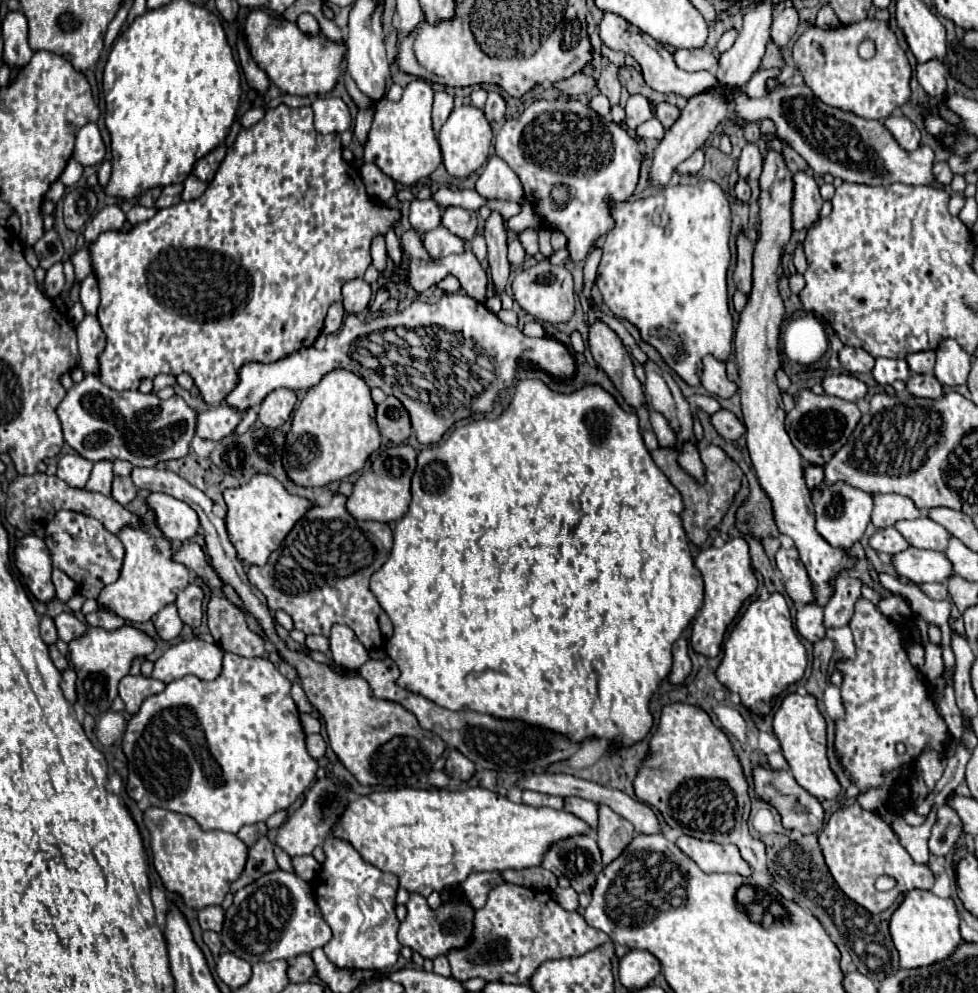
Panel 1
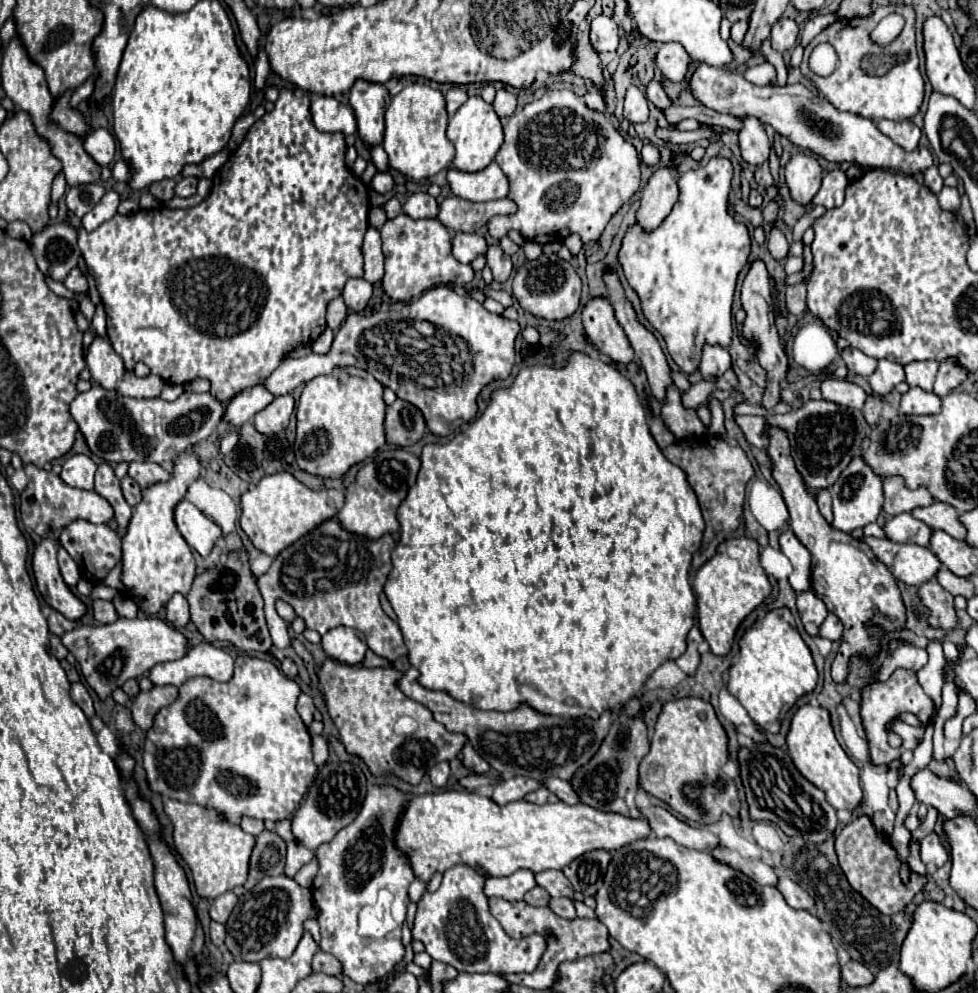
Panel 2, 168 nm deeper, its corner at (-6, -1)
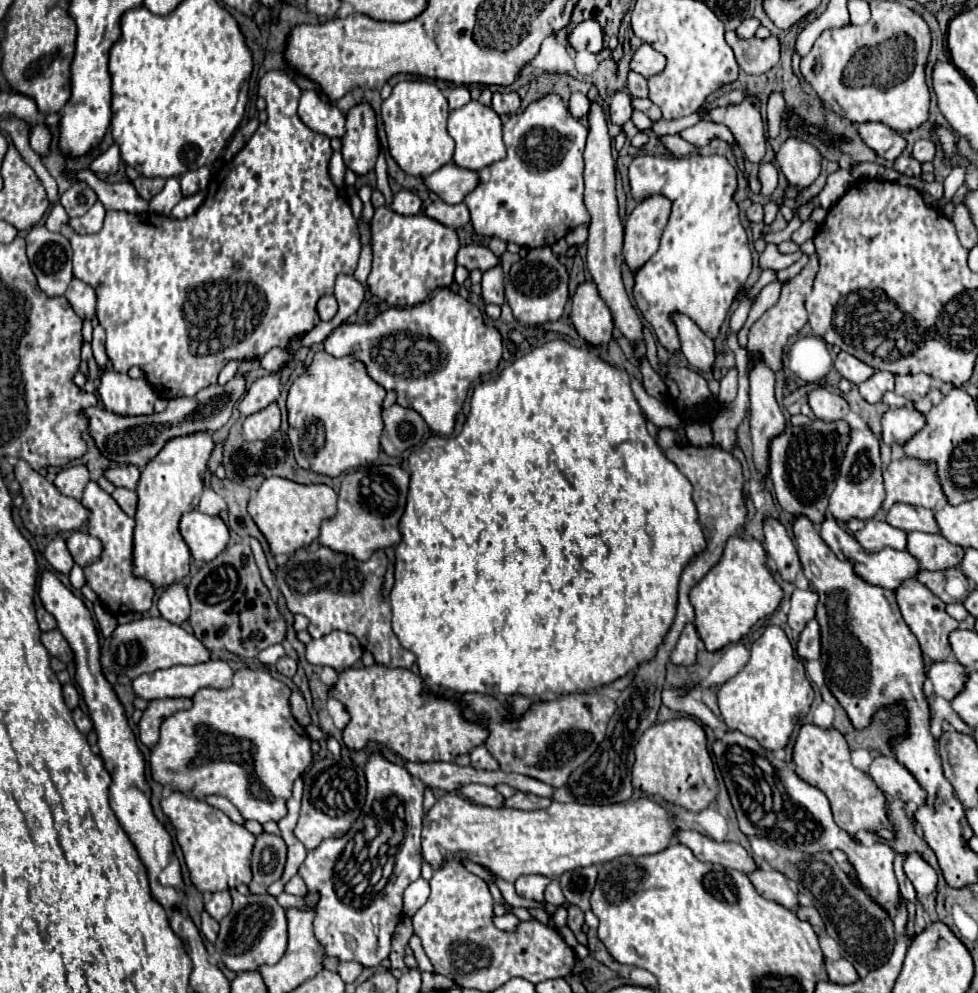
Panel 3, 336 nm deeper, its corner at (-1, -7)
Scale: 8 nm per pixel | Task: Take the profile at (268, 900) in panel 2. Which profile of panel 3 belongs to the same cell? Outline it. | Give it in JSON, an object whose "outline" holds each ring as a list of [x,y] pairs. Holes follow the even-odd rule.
{"outline":[[[236,888],[230,890],[234,906],[228,916],[220,920],[220,932],[214,948],[222,954],[222,962],[228,970],[246,972],[258,970],[262,964],[276,964],[286,950],[286,918],[284,908],[270,894],[240,894]]]}

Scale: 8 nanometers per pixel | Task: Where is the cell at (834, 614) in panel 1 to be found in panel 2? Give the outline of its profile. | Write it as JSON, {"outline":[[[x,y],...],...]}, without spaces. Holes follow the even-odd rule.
{"outline":[[[829,614],[825,618],[825,624],[821,624],[821,632],[819,632],[823,638],[829,638],[829,640],[839,640],[841,634],[843,634],[843,624],[837,620],[835,614]]]}

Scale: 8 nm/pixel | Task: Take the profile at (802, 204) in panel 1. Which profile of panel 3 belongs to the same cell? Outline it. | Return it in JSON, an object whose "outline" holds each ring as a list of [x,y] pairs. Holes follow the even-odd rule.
{"outline":[[[790,136],[776,152],[776,164],[794,186],[808,188],[820,174],[822,156],[810,142]]]}

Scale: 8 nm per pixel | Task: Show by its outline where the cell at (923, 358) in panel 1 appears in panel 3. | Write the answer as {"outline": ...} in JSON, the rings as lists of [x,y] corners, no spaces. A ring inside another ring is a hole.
{"outline":[[[916,374],[916,376],[896,376],[896,394],[908,398],[910,402],[918,402],[928,394],[930,378],[926,374]]]}

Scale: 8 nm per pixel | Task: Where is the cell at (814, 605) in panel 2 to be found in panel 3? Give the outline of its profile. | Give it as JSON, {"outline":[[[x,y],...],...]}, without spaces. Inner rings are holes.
{"outline":[[[794,590],[792,592],[792,600],[790,600],[790,612],[788,612],[788,626],[794,632],[800,632],[808,620],[814,618],[814,610],[816,610],[816,592],[812,590]]]}

